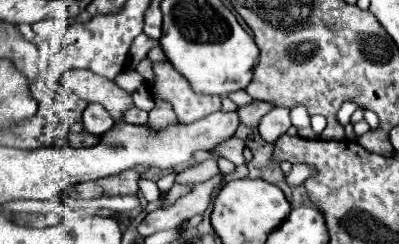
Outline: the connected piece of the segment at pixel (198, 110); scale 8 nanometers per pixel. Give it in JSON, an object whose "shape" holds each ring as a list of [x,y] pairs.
{"shape":[[[154,63],[154,73],[152,95],[172,103],[180,123],[192,123],[220,111],[220,97],[196,93],[184,75],[180,75],[170,63]]]}

